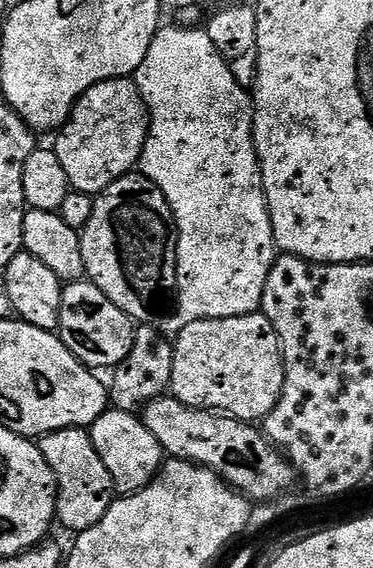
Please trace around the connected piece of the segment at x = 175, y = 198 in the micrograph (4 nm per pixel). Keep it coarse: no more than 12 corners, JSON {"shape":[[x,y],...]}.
{"shape":[[198,26],[132,79],[178,230],[177,338],[262,307],[254,101]]}

